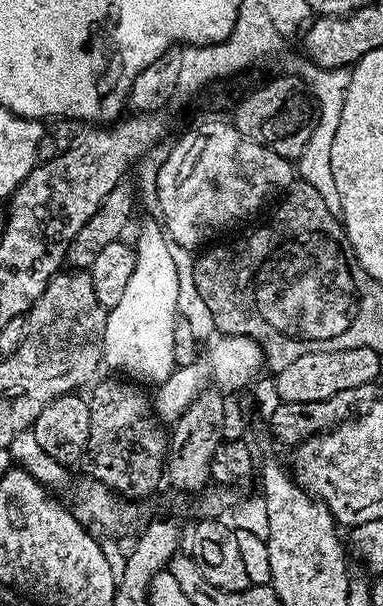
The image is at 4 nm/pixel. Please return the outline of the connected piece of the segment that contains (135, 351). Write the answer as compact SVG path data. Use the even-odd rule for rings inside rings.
M148 223L135 239L137 261L135 270L131 270L131 282L127 282L119 303L108 309L101 346L104 363L117 371L114 373L124 374L130 381L142 385L158 386L175 369L175 326L179 319L176 303L181 288L162 225Z

